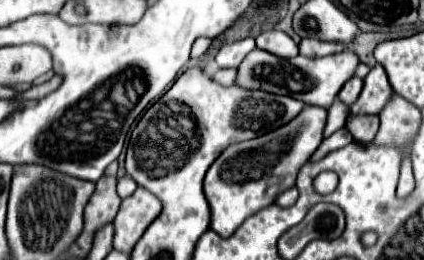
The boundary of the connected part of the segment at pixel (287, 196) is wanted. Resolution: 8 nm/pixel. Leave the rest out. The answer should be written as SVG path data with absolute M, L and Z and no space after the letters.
M291 187L291 189L283 191L283 193L275 199L275 203L277 203L279 207L291 207L295 201L297 201L297 187Z

